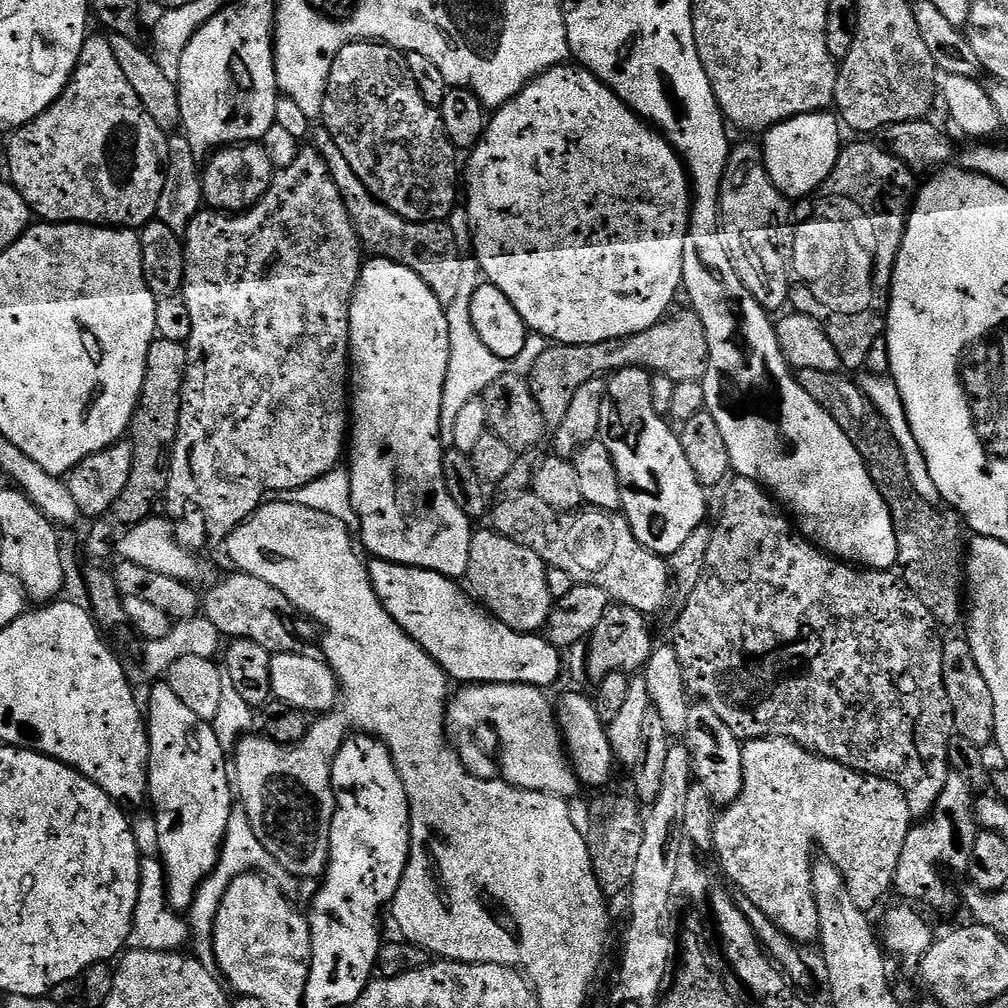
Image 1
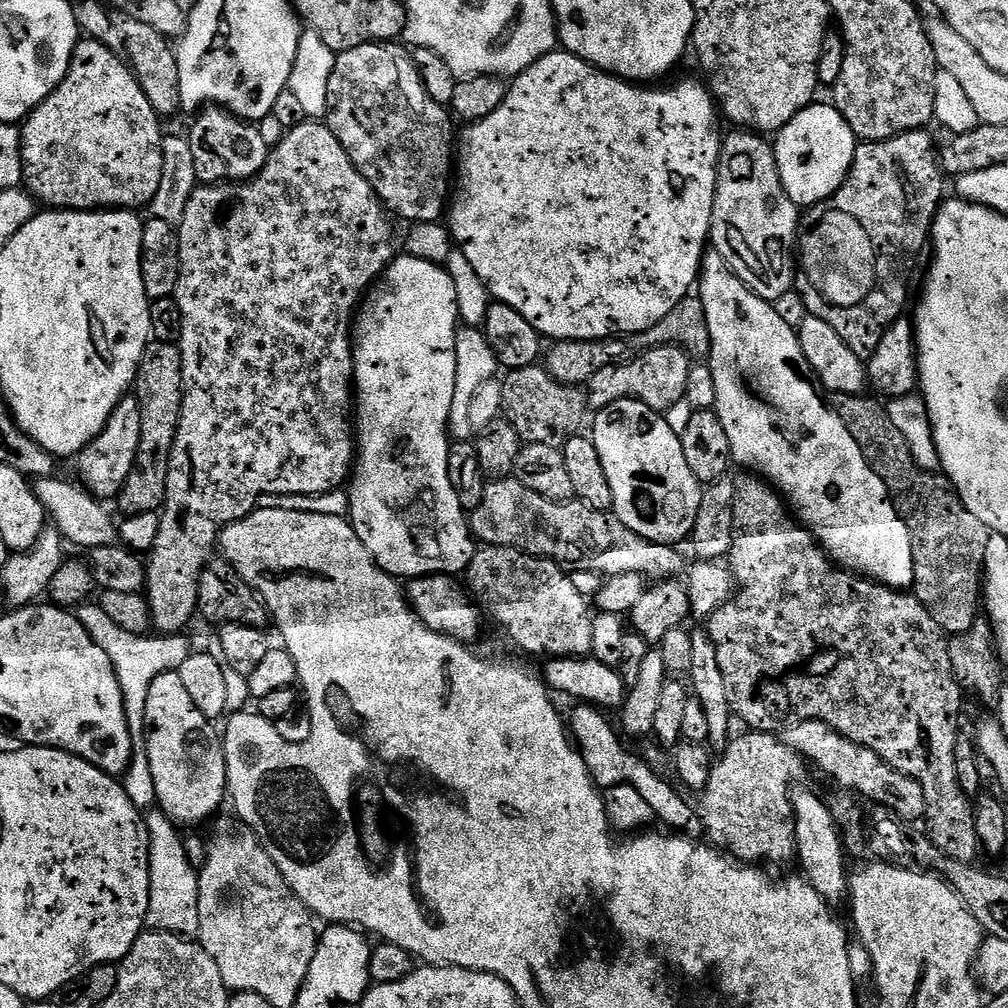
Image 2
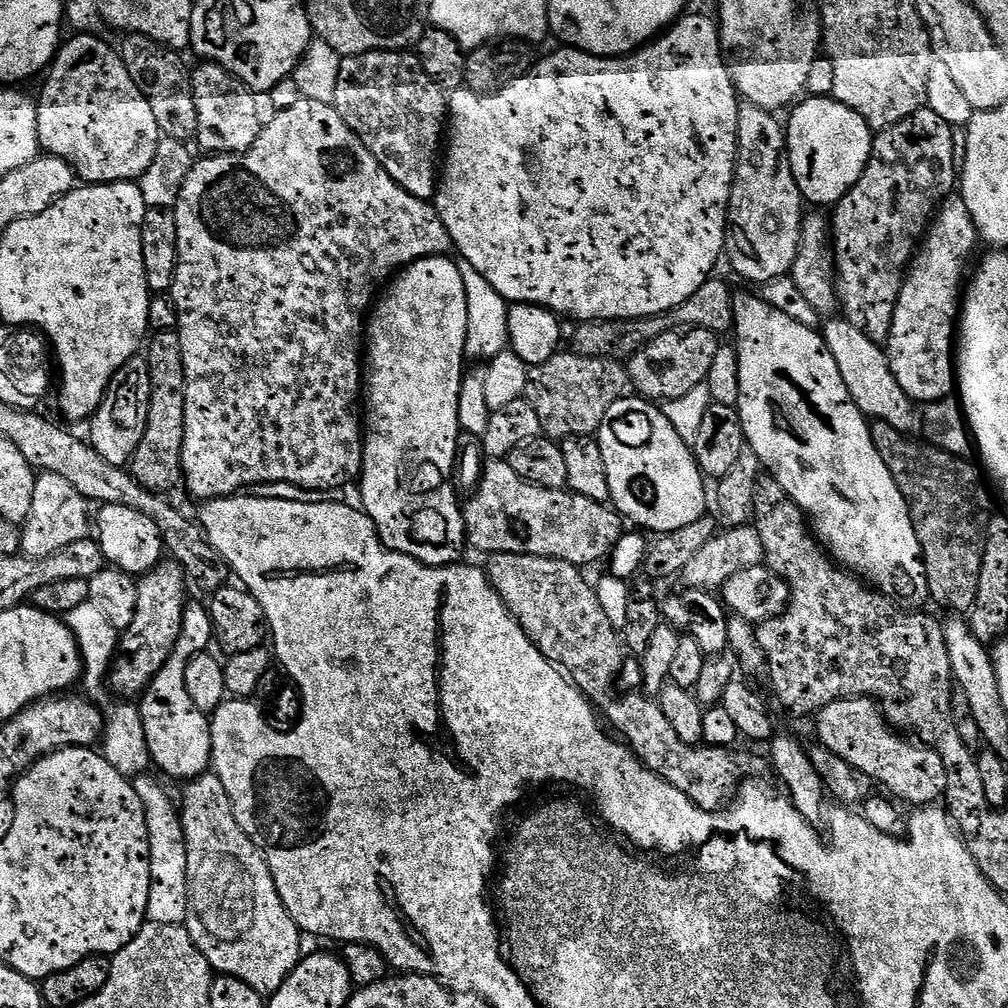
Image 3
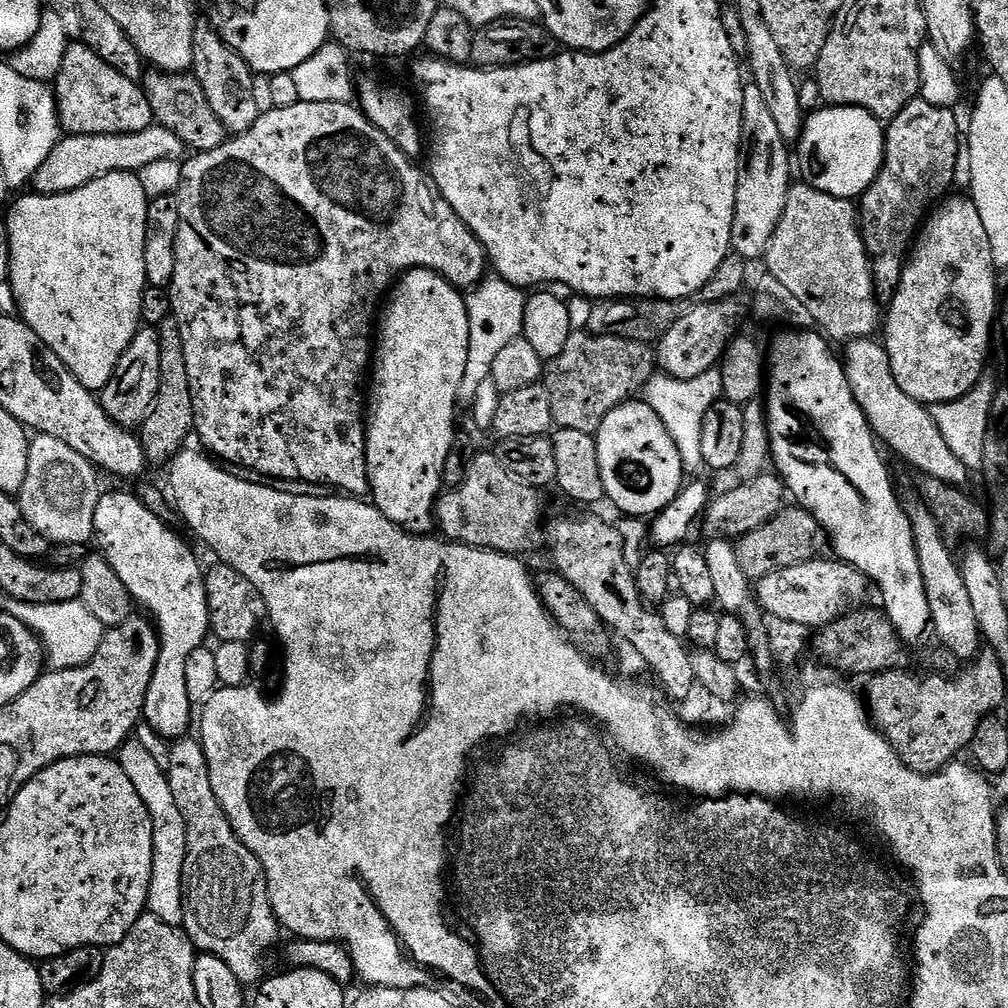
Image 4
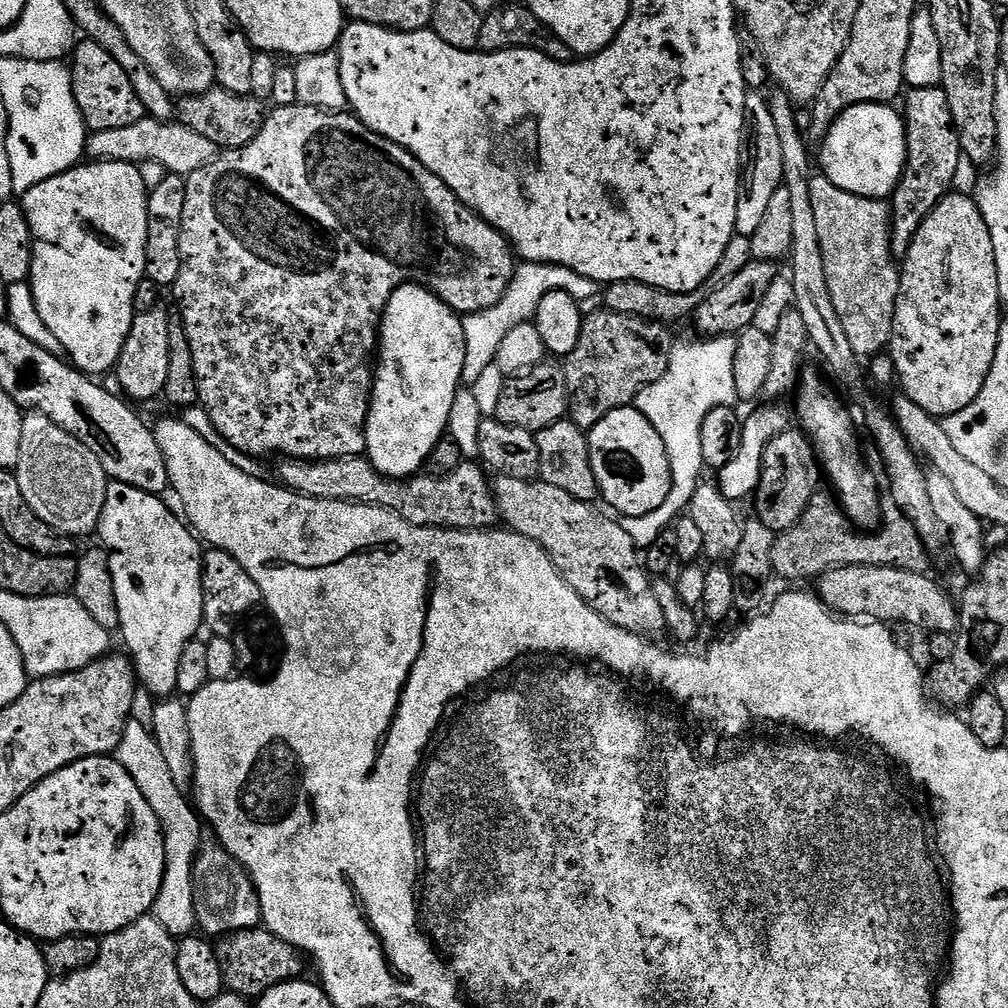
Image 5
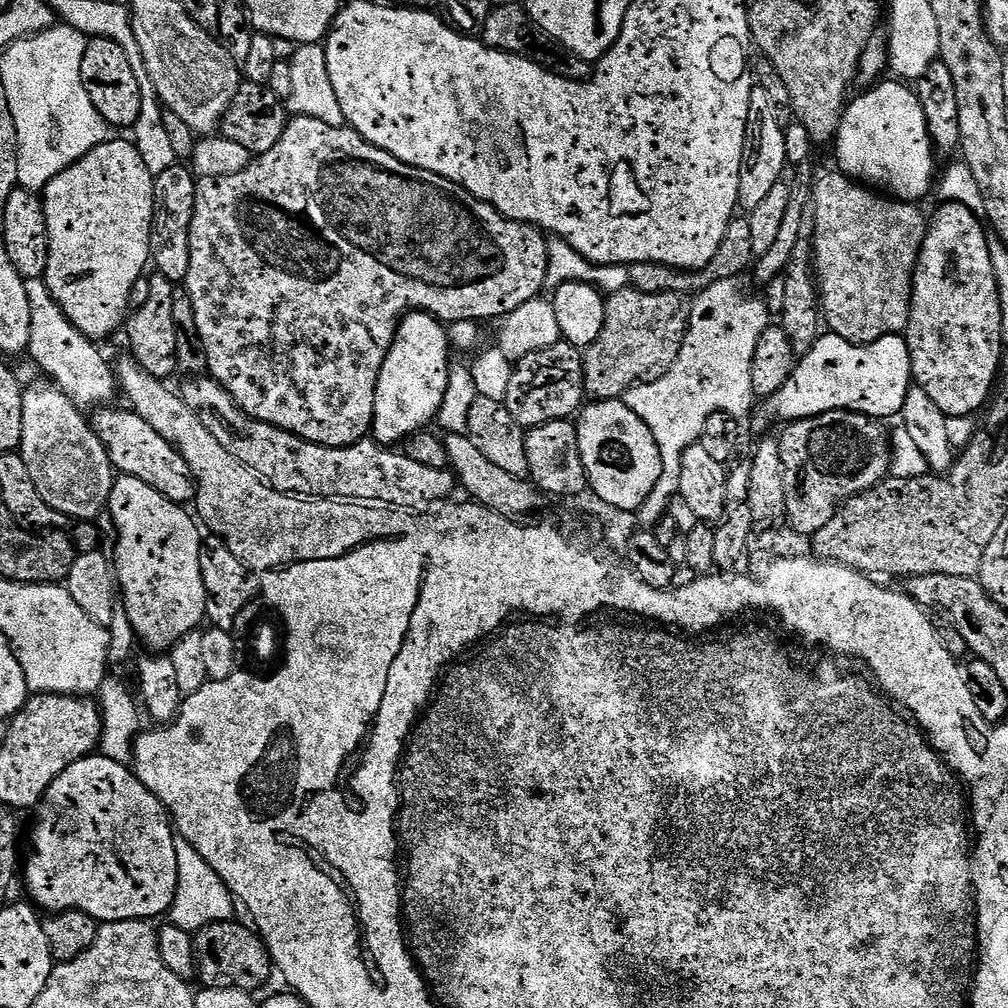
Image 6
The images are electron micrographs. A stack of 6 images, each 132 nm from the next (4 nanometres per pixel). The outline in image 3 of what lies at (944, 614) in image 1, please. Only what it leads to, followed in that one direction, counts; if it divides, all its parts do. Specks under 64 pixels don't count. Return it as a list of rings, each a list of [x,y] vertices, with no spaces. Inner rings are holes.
[[[872,420],[870,429],[872,442],[904,495],[914,522],[914,534],[918,534],[920,555],[924,557],[929,597],[944,608],[952,608],[948,610],[953,613],[971,612],[978,594],[986,523],[986,516],[980,513],[981,473],[977,465],[968,464],[972,462],[952,456],[941,448],[924,442],[919,444],[911,440],[911,435],[899,432],[881,420]]]

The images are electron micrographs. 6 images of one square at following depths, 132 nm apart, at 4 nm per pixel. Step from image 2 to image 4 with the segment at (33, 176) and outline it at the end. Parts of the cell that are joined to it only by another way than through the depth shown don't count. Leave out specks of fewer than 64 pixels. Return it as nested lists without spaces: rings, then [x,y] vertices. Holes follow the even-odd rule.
[[[69,43],[65,58],[62,60],[60,73],[54,81],[56,93],[56,113],[60,115],[60,127],[65,133],[73,136],[105,136],[106,134],[134,134],[138,130],[153,127],[154,121],[150,102],[146,98],[143,87],[137,81],[126,78],[114,70],[114,66],[106,66],[94,50],[85,44]]]

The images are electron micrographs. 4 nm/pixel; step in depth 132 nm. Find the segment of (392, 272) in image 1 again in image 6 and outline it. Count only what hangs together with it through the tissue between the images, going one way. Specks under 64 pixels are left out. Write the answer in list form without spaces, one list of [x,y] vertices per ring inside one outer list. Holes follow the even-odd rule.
[[[413,310],[400,321],[396,340],[386,354],[386,362],[382,362],[382,374],[374,398],[371,435],[377,444],[399,445],[415,432],[427,429],[437,419],[448,384],[448,352],[448,328],[435,316]]]

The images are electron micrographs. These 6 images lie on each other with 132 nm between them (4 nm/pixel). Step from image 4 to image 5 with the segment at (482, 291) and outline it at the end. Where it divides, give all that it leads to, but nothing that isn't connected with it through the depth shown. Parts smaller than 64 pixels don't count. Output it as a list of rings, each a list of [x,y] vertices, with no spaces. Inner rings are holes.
[[[517,263],[516,274],[510,282],[510,286],[506,288],[506,294],[502,294],[501,301],[490,306],[490,310],[469,312],[463,317],[464,333],[466,334],[466,366],[463,379],[465,385],[471,386],[474,382],[478,382],[482,370],[486,370],[486,366],[496,363],[498,346],[502,346],[502,341],[505,340],[506,334],[510,334],[510,330],[535,321],[536,311],[542,298],[546,298],[546,294],[551,292],[565,292],[570,294],[570,298],[587,302],[587,300],[594,299],[595,296],[597,299],[601,295],[602,288],[590,278],[586,278],[566,266]]]

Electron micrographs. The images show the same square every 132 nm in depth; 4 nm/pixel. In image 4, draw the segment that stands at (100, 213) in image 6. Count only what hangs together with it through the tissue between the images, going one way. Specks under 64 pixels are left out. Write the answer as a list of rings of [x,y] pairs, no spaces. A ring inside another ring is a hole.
[[[115,172],[106,174],[86,186],[82,186],[73,192],[66,194],[54,194],[53,196],[42,196],[31,194],[24,196],[21,200],[11,201],[12,209],[6,213],[8,221],[8,233],[10,234],[10,274],[8,279],[11,283],[15,307],[20,307],[19,315],[24,323],[28,324],[34,334],[39,338],[41,344],[48,349],[52,355],[57,356],[69,372],[74,373],[78,382],[86,386],[86,390],[94,393],[103,392],[110,382],[122,354],[130,346],[130,342],[136,337],[142,327],[140,311],[142,310],[142,294],[149,287],[146,278],[146,214],[148,213],[148,195],[142,190],[142,182],[139,175],[134,172]]]

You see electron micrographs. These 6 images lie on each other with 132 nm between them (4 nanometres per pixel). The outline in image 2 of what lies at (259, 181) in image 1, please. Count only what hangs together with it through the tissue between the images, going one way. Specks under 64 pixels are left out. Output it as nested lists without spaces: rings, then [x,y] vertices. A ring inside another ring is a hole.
[[[205,106],[195,113],[196,121],[186,132],[194,154],[197,181],[214,184],[251,180],[268,160],[270,145],[264,141],[255,123],[242,120],[221,106]]]

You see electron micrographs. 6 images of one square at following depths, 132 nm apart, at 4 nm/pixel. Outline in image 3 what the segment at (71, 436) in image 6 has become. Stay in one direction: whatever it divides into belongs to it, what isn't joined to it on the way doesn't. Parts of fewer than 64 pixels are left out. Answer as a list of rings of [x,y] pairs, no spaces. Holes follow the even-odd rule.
[[[40,472],[34,486],[34,502],[30,505],[30,514],[26,523],[20,528],[20,552],[31,560],[41,560],[70,542],[85,539],[90,532],[89,501],[84,499],[66,478],[56,476],[53,472]]]

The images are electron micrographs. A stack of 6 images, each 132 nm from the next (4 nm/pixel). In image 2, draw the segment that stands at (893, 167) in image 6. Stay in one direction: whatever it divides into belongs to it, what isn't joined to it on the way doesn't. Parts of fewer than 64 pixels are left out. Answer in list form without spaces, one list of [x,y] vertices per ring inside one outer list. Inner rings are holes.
[[[809,103],[774,136],[778,174],[786,194],[798,206],[811,206],[830,199],[848,177],[858,138],[848,120],[831,103]]]

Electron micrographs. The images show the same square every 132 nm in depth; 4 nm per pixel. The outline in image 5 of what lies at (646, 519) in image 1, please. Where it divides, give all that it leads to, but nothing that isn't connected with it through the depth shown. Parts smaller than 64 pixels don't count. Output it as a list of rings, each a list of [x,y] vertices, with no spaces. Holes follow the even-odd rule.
[[[635,406],[606,414],[588,432],[588,445],[600,496],[609,509],[617,508],[615,511],[621,516],[641,516],[666,502],[672,485],[670,458],[658,430]]]

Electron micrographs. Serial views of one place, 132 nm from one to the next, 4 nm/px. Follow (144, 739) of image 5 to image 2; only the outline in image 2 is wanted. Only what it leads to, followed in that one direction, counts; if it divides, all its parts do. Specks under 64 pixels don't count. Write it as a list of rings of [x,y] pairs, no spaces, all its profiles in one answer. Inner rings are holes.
[[[152,810],[146,816],[146,863],[148,866],[148,907],[146,920],[153,929],[161,932],[174,932],[185,938],[195,937],[198,930],[198,872],[188,861],[188,852],[184,849],[181,829],[172,823],[165,812]]]

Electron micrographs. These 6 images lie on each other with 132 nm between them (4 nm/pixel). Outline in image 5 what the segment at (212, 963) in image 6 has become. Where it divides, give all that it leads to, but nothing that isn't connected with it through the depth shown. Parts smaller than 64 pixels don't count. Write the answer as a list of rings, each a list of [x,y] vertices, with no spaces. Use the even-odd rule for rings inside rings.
[[[263,926],[247,928],[241,932],[231,932],[229,936],[219,937],[215,949],[218,962],[222,966],[225,989],[236,993],[237,996],[259,998],[266,994],[266,990],[270,990],[279,984],[284,984],[288,980],[299,980],[305,975],[305,957],[294,946],[290,946],[290,942],[278,938]]]

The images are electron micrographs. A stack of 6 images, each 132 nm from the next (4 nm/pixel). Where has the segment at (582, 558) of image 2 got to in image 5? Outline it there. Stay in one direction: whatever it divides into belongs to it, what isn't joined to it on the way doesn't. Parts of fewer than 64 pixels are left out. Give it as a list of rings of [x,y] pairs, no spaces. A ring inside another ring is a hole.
[[[364,456],[315,462],[284,458],[279,464],[279,483],[291,492],[319,500],[350,500],[353,504],[374,504],[378,508],[389,508],[414,526],[488,530],[498,520],[496,495],[492,493],[489,473],[476,462],[462,462],[452,472],[428,476],[417,474],[407,480],[392,480],[389,476],[383,476],[372,468]]]

